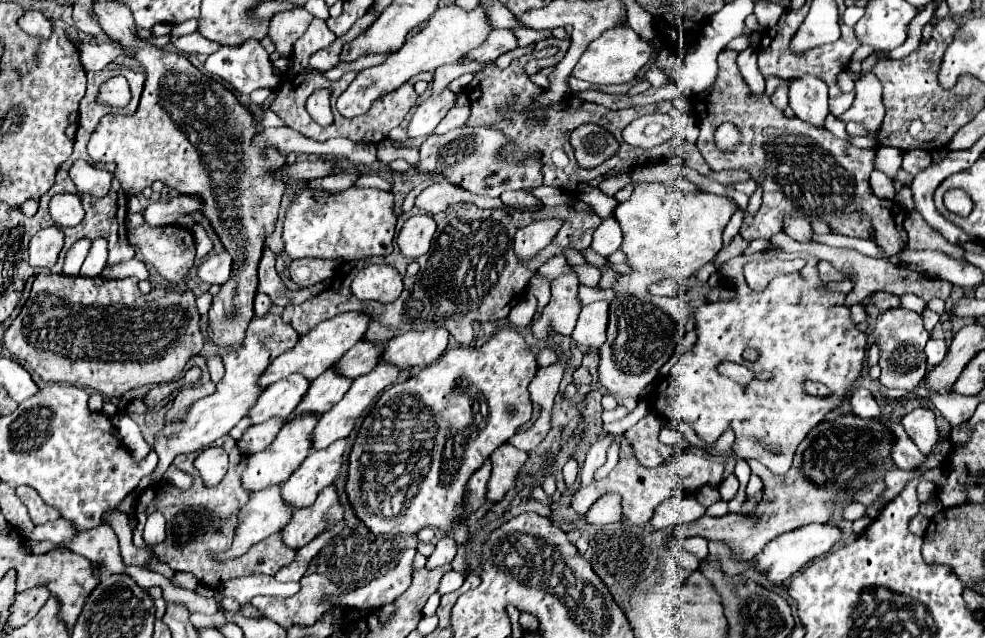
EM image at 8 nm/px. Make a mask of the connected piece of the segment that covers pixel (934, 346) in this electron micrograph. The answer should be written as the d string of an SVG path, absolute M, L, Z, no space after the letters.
M930 338L930 340L928 340L928 344L926 344L928 364L930 364L930 366L940 364L940 362L944 360L944 356L946 356L946 350L948 350L948 346L946 346L946 342L944 342L944 340L934 340L934 338Z

